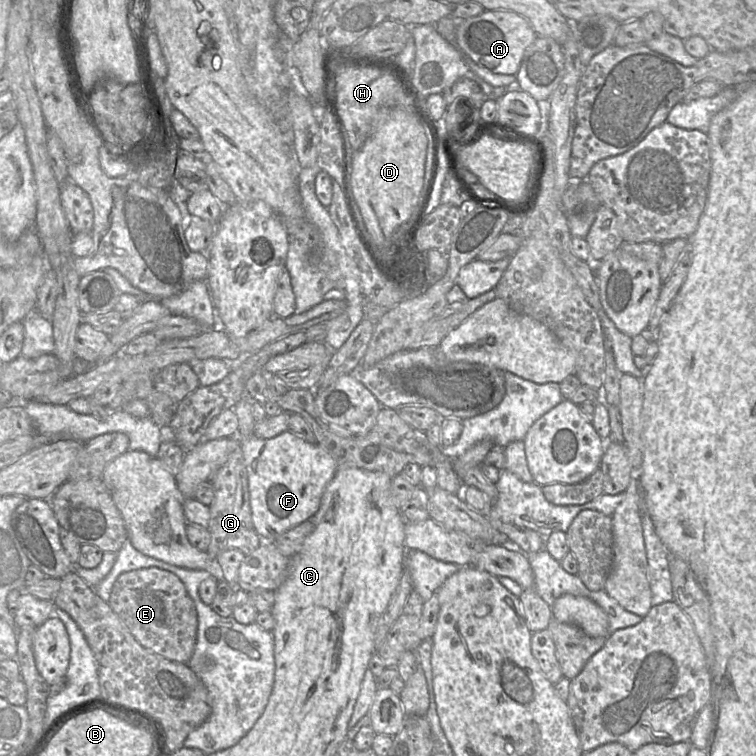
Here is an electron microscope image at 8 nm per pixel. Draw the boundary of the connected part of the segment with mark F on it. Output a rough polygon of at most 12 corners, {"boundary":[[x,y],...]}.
{"boundary":[[234,406],[253,525],[274,538],[318,511],[338,464],[291,430],[256,437]]}

